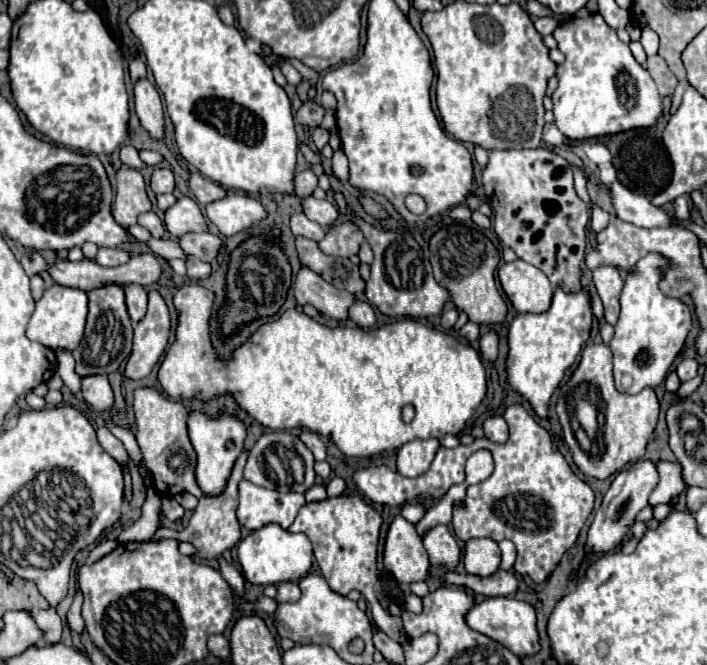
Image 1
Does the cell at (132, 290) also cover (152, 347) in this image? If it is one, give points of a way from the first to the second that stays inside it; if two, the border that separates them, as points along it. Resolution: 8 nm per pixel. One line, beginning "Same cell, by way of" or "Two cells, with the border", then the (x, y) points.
Two cells, with the border (133, 325), (139, 323), (139, 321), (142, 321), (144, 319), (144, 316), (147, 314), (149, 289)

